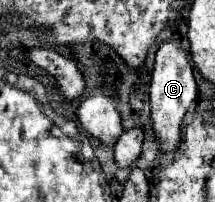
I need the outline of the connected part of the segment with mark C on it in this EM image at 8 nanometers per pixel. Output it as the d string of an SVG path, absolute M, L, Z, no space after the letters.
M166 39L160 49L156 51L156 65L152 71L150 83L150 107L152 107L152 125L158 141L162 143L162 153L174 151L180 141L180 125L190 107L196 99L196 81L192 75L192 65L188 53L180 47L178 39Z

